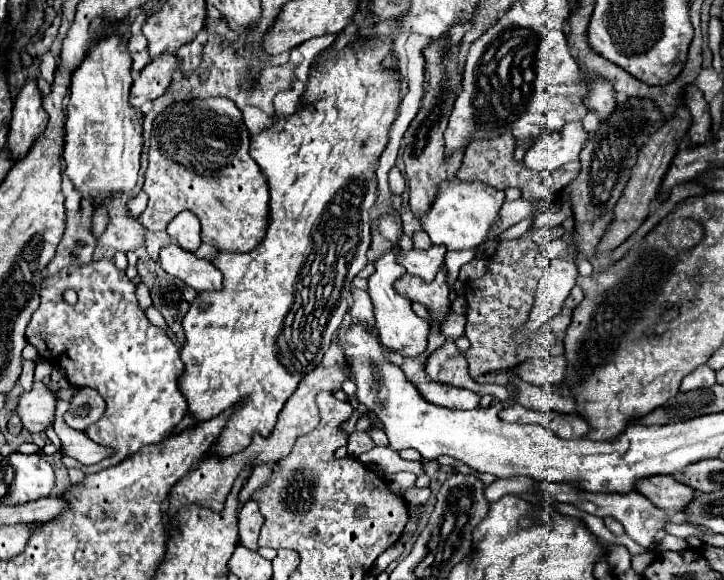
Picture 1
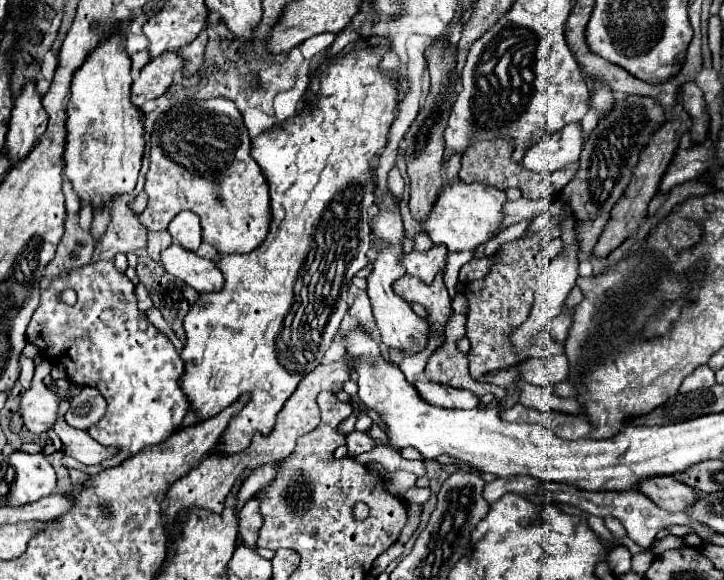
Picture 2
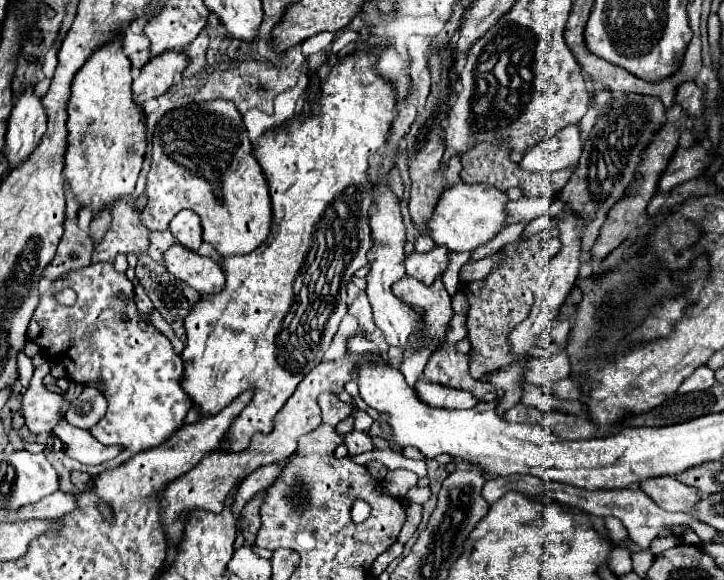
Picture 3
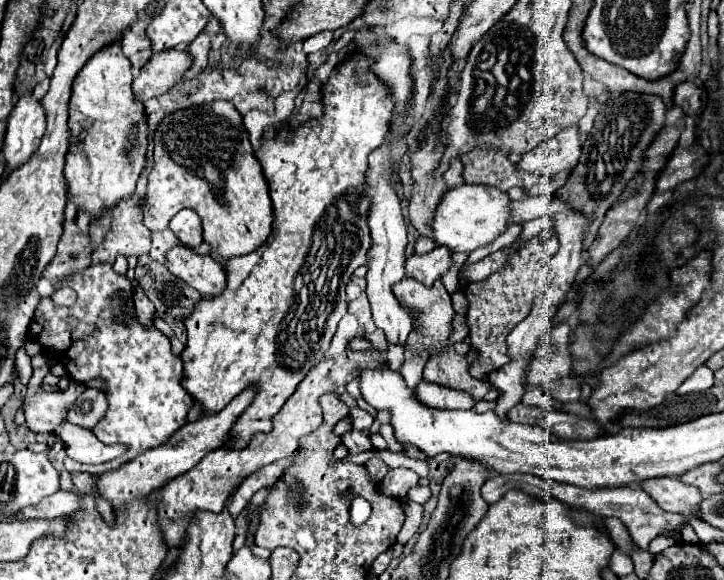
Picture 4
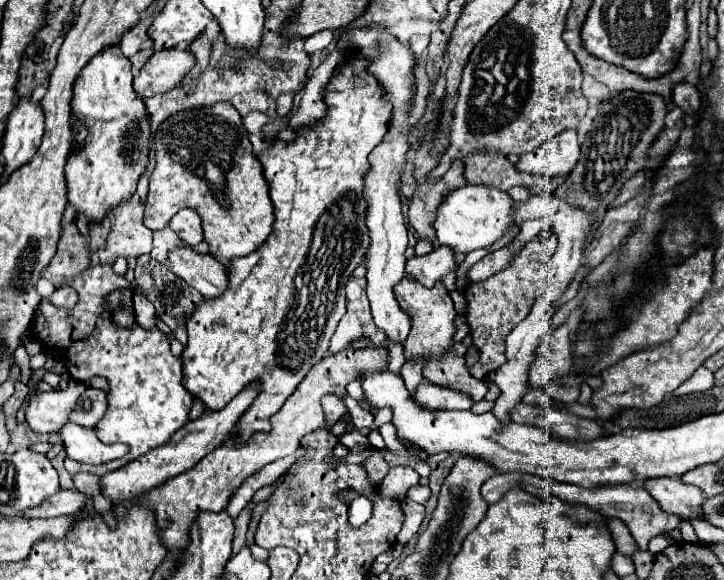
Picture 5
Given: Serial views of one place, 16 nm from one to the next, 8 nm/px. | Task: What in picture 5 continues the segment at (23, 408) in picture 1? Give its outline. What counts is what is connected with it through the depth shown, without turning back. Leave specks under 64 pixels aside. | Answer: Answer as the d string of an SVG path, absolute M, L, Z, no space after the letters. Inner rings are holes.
M44 367L34 370L26 396L26 422L38 434L50 434L64 426L68 422L68 412L72 412L72 404L76 404L76 398L80 396L80 382L76 380L70 380L66 390L40 392L36 388L40 382L38 373L45 371Z

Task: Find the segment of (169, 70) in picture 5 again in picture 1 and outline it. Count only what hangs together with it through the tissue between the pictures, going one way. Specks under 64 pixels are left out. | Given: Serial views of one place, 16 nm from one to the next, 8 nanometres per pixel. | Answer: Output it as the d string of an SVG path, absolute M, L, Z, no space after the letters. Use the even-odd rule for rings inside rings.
M160 54L154 58L134 80L130 90L130 104L138 108L144 102L162 96L172 82L174 70L178 70L178 58L174 54Z

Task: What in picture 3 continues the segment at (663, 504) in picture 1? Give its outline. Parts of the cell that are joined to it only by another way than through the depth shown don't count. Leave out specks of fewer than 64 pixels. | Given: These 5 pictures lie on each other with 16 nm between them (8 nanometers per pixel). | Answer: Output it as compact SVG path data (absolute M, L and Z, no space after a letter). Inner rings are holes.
M672 476L642 480L640 490L668 512L692 512L694 504L700 500L700 492L696 492L696 488L688 488Z

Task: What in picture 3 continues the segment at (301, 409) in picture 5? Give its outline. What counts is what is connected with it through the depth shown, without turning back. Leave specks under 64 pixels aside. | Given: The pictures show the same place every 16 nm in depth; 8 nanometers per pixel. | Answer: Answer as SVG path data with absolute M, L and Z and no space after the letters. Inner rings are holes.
M346 352L336 362L318 364L312 372L308 372L304 376L304 380L298 384L296 392L286 400L282 410L276 414L274 430L270 434L254 434L250 446L242 452L226 452L226 450L210 452L204 456L204 460L200 460L198 466L194 466L190 472L180 476L172 484L168 484L168 488L164 490L162 502L160 502L160 518L162 518L162 528L166 532L168 544L176 544L182 538L184 524L186 524L184 514L188 514L194 508L214 510L214 512L224 510L226 496L230 494L230 490L236 486L236 482L240 478L244 478L246 474L254 472L256 468L260 468L264 464L272 464L272 462L288 458L296 450L298 438L320 426L320 406L316 404L316 396L320 396L320 392L334 392L334 394L342 392L344 384L348 380L352 380L352 374L360 360L362 360L362 356L354 356L354 354Z

